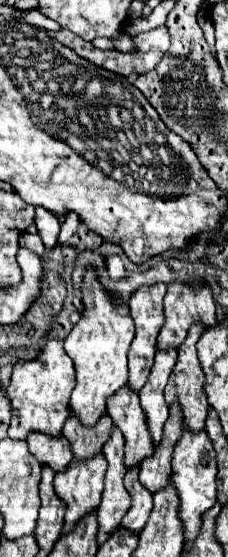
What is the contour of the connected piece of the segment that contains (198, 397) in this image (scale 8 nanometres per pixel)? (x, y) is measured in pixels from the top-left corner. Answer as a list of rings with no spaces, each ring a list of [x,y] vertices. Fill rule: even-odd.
[[[194,325],[190,329],[186,341],[178,347],[178,361],[166,385],[166,403],[174,403],[174,397],[182,405],[184,423],[190,431],[204,429],[204,421],[208,415],[206,393],[202,393],[202,385],[206,385],[206,377],[202,377],[202,367],[196,355],[196,341],[200,339],[202,329]]]

